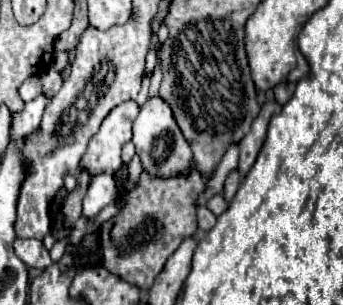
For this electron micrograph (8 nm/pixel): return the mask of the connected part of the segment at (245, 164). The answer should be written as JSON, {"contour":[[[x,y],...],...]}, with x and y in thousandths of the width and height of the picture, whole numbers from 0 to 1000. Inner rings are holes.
{"contour":[[[776,331],[776,338],[764,344],[758,377],[741,390],[729,436],[694,469],[694,482],[700,482],[694,561],[706,567],[706,580],[729,561],[735,534],[746,528],[746,515],[752,515],[752,502],[758,502],[758,482],[764,482],[764,469],[770,469],[770,456],[776,456],[776,430],[781,430],[787,384],[793,384],[805,364],[816,364],[816,338],[805,338],[805,331]]]}

